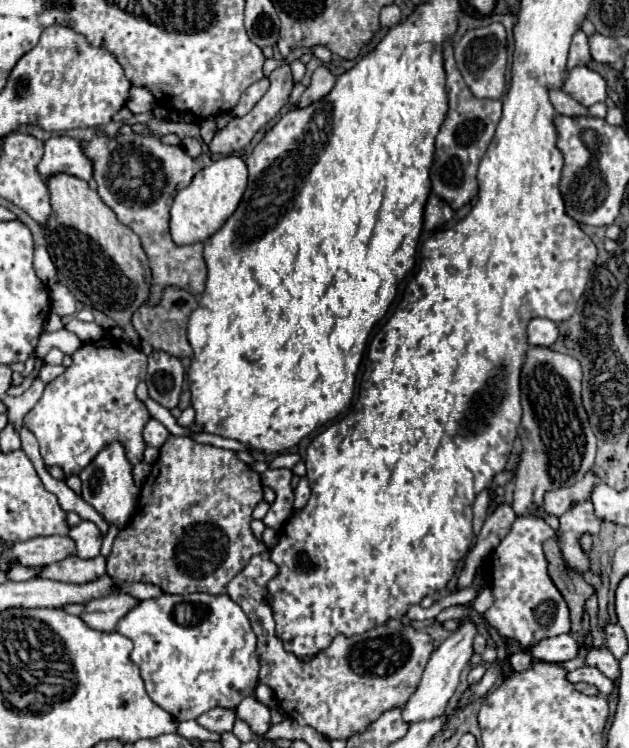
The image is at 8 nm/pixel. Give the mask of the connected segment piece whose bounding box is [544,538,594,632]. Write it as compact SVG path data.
M548 538L544 542L544 554L546 554L546 560L550 562L548 574L568 604L571 632L580 632L584 602L586 602L586 598L590 598L594 594L594 588L590 584L586 584L584 578L566 564L556 538Z

